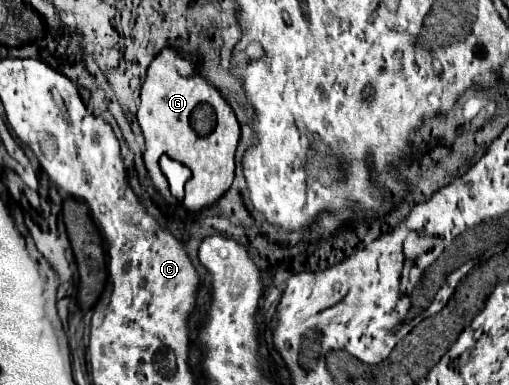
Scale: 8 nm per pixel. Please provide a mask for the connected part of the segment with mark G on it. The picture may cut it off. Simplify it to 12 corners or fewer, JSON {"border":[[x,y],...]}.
{"border":[[174,46],[148,66],[138,122],[154,186],[160,158],[192,170],[184,206],[234,180],[240,126]]}

